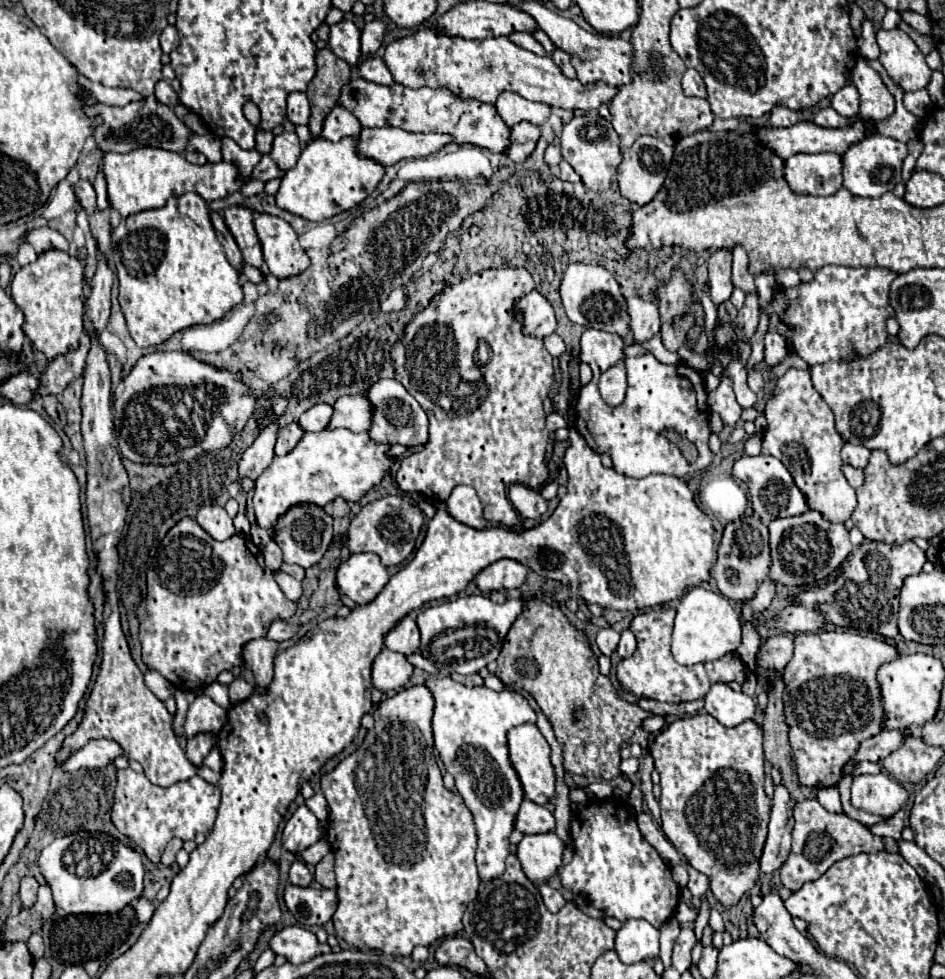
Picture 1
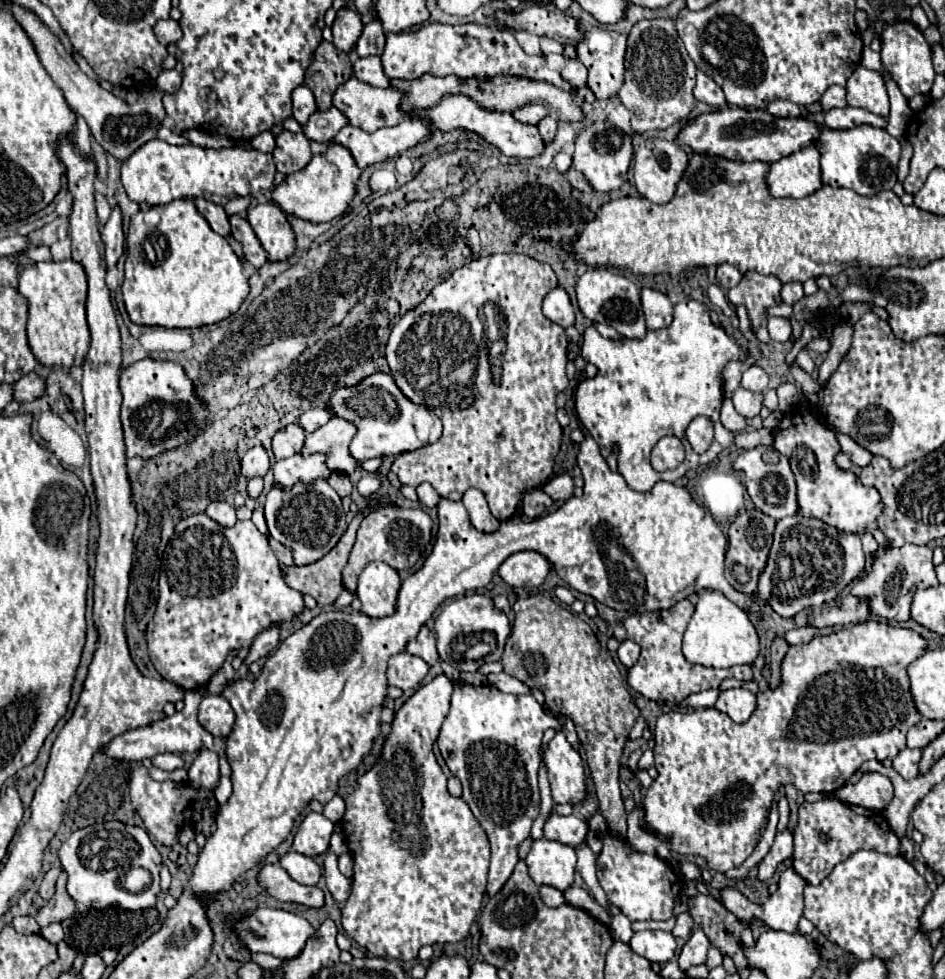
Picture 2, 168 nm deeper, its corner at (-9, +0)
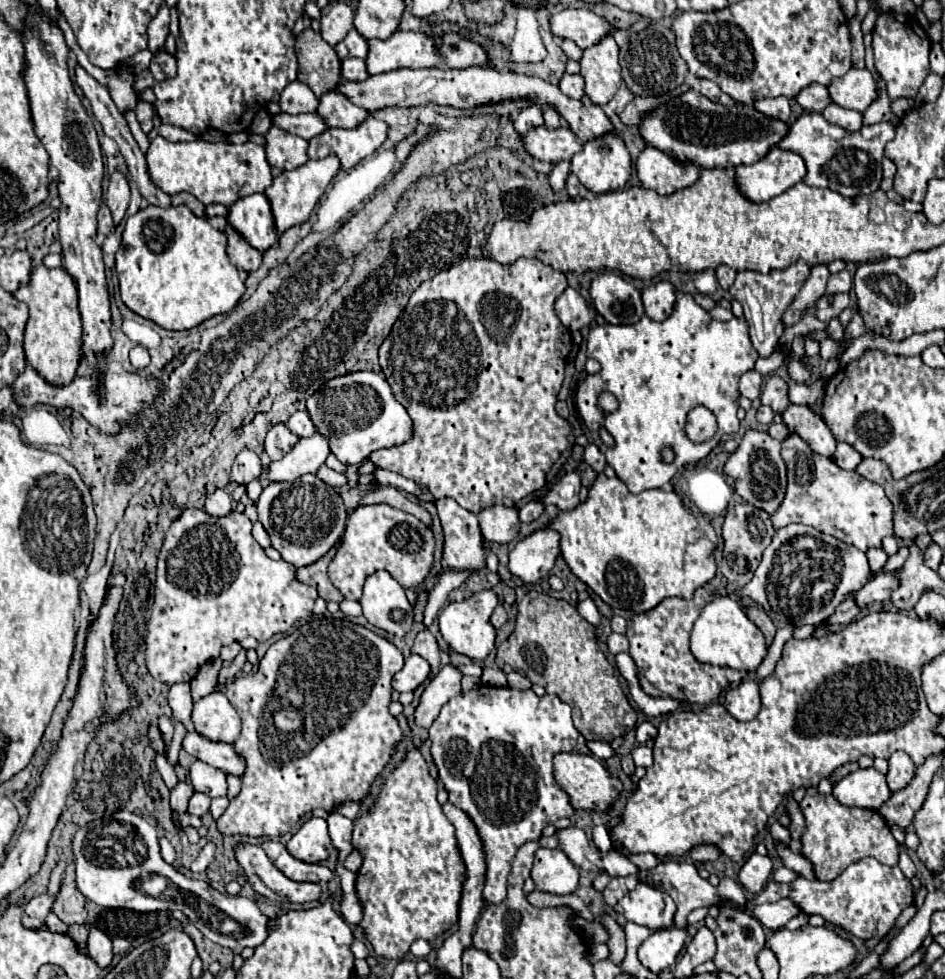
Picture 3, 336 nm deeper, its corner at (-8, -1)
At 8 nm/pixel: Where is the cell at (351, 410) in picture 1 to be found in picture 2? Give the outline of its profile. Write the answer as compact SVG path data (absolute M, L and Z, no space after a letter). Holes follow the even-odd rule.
M333 416L325 426L305 436L301 454L311 456L315 452L323 452L327 456L327 464L331 464L331 470L351 474L357 468L357 462L349 454L349 442L355 432L357 428L351 422Z

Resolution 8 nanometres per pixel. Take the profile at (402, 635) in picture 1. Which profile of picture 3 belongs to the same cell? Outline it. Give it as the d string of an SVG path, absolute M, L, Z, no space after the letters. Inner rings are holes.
M424 629L416 635L416 641L414 641L414 647L412 647L412 653L424 657L432 669L436 669L440 665L440 649L438 649L438 643L434 639L434 635Z

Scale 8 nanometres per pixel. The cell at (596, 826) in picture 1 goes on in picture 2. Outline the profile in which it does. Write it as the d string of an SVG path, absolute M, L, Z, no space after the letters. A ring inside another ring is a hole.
M609 834L605 836L603 850L601 850L599 858L597 858L597 878L599 878L601 888L607 894L609 902L619 906L619 910L629 920L669 920L673 916L675 898L681 894L681 888L683 888L681 878L661 858L649 856L649 854L641 854L641 852L633 852L625 840L615 840Z

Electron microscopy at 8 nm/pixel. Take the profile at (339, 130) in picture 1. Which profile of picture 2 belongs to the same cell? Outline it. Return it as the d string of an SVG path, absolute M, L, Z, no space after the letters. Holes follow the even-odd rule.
M331 106L327 112L313 112L311 120L307 120L307 124L303 126L303 134L315 142L329 142L347 124L349 120Z

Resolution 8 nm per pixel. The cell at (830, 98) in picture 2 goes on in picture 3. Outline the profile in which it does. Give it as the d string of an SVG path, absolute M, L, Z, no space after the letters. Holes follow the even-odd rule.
M810 85L810 89L802 89L802 93L798 93L796 101L806 109L806 111L814 111L814 113L822 113L830 103L830 93L824 85Z

